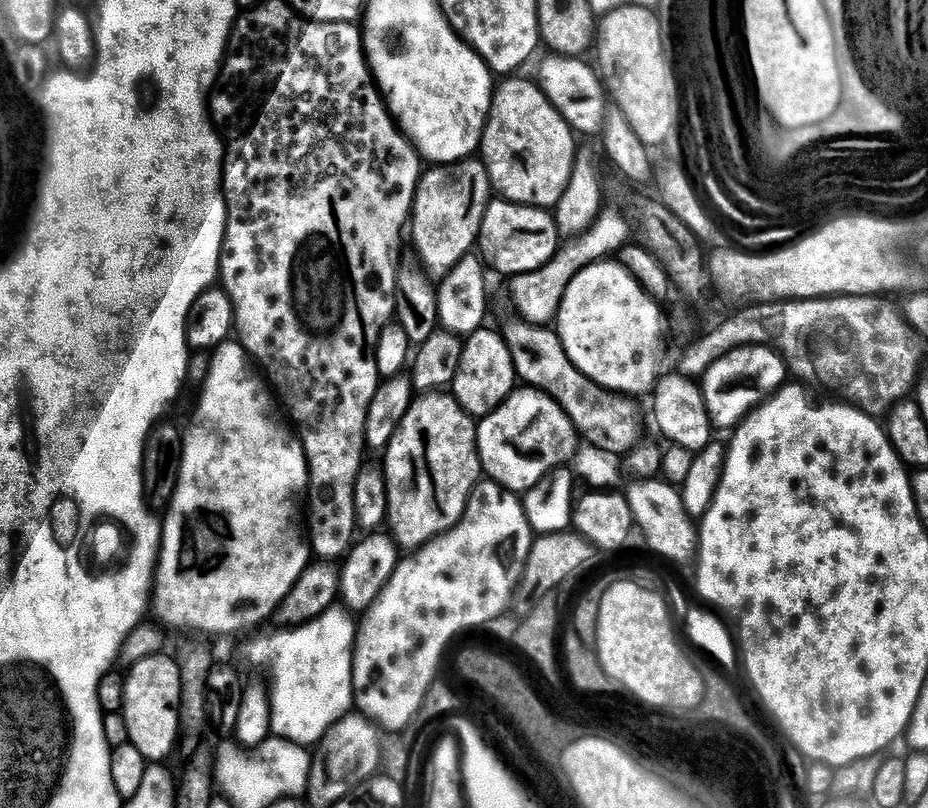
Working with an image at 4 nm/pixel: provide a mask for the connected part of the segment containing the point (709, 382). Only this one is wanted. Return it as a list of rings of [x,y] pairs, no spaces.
[[[763,344],[751,346],[732,346],[727,349],[725,356],[720,356],[709,363],[702,377],[702,391],[704,405],[708,408],[708,416],[717,429],[735,429],[753,410],[760,407],[765,400],[776,395],[784,387],[790,376],[790,369],[784,363],[784,357],[776,351],[775,347]]]

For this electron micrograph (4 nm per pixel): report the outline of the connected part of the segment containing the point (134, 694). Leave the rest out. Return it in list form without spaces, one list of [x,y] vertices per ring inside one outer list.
[[[161,654],[142,658],[127,669],[128,681],[124,684],[124,708],[130,743],[149,762],[167,761],[167,756],[176,748],[176,739],[181,739],[180,709],[183,698],[183,682],[179,666],[171,655]]]

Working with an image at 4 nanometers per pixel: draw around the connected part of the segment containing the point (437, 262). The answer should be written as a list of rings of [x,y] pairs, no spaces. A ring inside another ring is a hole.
[[[478,158],[435,165],[430,170],[421,177],[416,190],[410,226],[414,228],[414,240],[423,260],[432,269],[447,272],[475,247],[494,189],[488,167]]]

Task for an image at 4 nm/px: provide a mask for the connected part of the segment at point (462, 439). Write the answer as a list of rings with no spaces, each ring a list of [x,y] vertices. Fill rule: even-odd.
[[[429,391],[415,397],[400,427],[386,445],[388,458],[382,462],[388,481],[387,515],[391,517],[390,524],[392,522],[390,532],[401,549],[415,550],[429,544],[435,536],[449,532],[462,518],[468,499],[477,491],[479,484],[476,483],[482,477],[476,441],[477,427],[474,417],[456,400],[455,395],[447,391]]]

